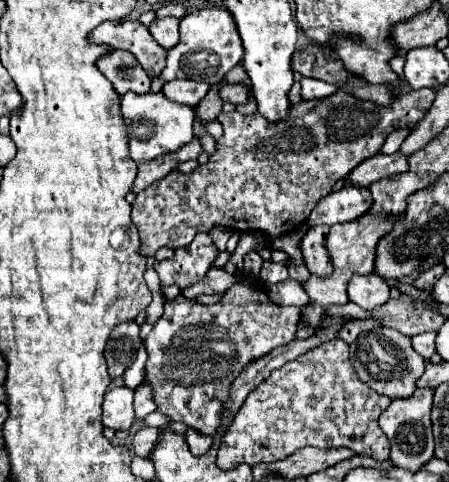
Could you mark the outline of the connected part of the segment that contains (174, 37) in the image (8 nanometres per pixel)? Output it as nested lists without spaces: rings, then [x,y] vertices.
[[[164,17],[164,19],[156,19],[150,27],[152,37],[164,47],[164,49],[172,49],[178,43],[178,19],[176,17]]]

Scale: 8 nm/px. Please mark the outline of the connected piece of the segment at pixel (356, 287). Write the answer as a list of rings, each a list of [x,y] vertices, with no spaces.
[[[376,273],[356,275],[348,283],[348,299],[366,311],[372,311],[390,299],[390,287]]]

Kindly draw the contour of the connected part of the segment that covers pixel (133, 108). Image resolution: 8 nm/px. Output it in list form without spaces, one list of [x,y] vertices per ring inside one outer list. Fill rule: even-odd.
[[[126,93],[122,97],[120,111],[122,111],[122,117],[128,125],[130,157],[136,163],[138,161],[152,161],[164,153],[174,153],[180,147],[184,147],[186,143],[190,143],[194,137],[194,133],[192,133],[194,109],[188,105],[174,103],[174,101],[166,99],[162,93],[156,93],[156,95],[152,95],[152,93],[144,93],[144,95]]]

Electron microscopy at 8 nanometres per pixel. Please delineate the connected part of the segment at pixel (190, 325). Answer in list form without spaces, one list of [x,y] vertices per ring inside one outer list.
[[[232,285],[222,295],[222,301],[216,305],[200,305],[180,295],[172,301],[166,301],[164,315],[156,321],[154,329],[144,339],[144,347],[148,353],[148,361],[144,367],[144,383],[150,385],[154,403],[164,415],[172,417],[174,421],[186,423],[190,429],[202,431],[202,435],[212,437],[220,425],[222,403],[228,399],[228,391],[236,375],[240,375],[244,365],[248,365],[252,359],[260,359],[274,347],[290,343],[296,337],[298,319],[298,307],[274,305],[264,293],[264,289],[252,285]]]

